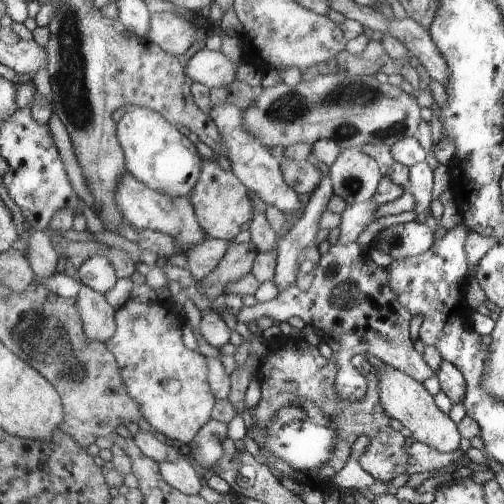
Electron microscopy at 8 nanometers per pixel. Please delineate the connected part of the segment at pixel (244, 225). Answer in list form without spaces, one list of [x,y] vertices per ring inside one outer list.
[[[209,160],[202,165],[200,180],[189,199],[197,211],[197,220],[208,237],[232,242],[239,232],[247,230],[253,218],[254,207],[246,190],[248,189],[232,171],[223,170],[220,165]]]

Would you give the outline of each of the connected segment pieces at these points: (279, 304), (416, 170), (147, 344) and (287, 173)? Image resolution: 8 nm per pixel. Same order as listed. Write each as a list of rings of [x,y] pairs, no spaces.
[[[356,241],[348,243],[347,245],[332,245],[329,248],[328,252],[321,256],[319,263],[316,265],[314,273],[315,275],[313,281],[305,291],[303,291],[301,288],[298,288],[295,284],[290,285],[288,288],[281,290],[279,292],[279,295],[271,301],[256,303],[251,307],[242,307],[237,316],[237,322],[244,322],[244,324],[247,325],[249,322],[257,321],[259,318],[262,318],[262,316],[270,316],[270,318],[273,318],[273,320],[275,322],[278,322],[279,324],[281,322],[286,322],[289,318],[292,318],[292,316],[298,316],[298,318],[302,318],[302,320],[305,322],[305,326],[312,326],[313,330],[317,333],[320,340],[327,342],[328,346],[330,346],[330,348],[332,348],[333,350],[332,356],[337,366],[337,375],[334,381],[334,390],[336,391],[338,398],[342,399],[343,401],[361,401],[364,396],[367,395],[368,382],[366,381],[366,377],[364,377],[360,373],[360,371],[358,371],[358,369],[356,369],[356,367],[354,367],[354,365],[350,363],[350,360],[352,360],[352,357],[356,356],[356,354],[370,354],[370,356],[376,356],[376,358],[378,358],[381,363],[384,362],[384,364],[390,366],[390,368],[394,368],[396,370],[402,371],[403,373],[406,373],[408,376],[413,377],[414,380],[422,382],[422,384],[426,379],[435,376],[435,372],[432,370],[432,367],[423,359],[423,356],[414,349],[413,341],[410,339],[409,329],[412,314],[405,306],[402,306],[402,304],[398,302],[395,290],[393,288],[390,288],[387,270],[384,267],[378,267],[378,265],[376,265],[374,261],[371,261],[370,256],[368,256],[367,252],[364,251]]]
[[[424,160],[409,167],[409,172],[411,180],[410,193],[415,198],[413,211],[417,214],[417,220],[424,223],[427,214],[432,214],[428,211],[428,206],[432,201],[433,169]]]
[[[128,299],[116,310],[117,332],[106,345],[120,365],[125,388],[137,400],[152,430],[187,447],[211,419],[216,400],[207,381],[204,355],[182,344],[183,320],[178,314],[164,314],[164,310],[150,312],[150,302],[138,304]]]
[[[283,157],[280,161],[283,179],[298,193],[312,194],[320,186],[322,177],[320,169],[314,167],[308,160],[295,161]]]

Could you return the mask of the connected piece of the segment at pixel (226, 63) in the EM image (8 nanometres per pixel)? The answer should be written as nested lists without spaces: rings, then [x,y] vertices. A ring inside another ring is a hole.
[[[206,48],[191,56],[186,74],[194,81],[210,88],[228,87],[236,82],[237,64],[232,62],[222,51]]]

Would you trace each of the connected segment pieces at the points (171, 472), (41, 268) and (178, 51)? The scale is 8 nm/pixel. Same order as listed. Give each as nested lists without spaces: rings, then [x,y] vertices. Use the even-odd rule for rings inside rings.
[[[183,454],[176,462],[166,461],[160,464],[161,475],[168,484],[186,495],[198,495],[203,479],[200,478],[192,460]]]
[[[36,231],[26,235],[29,239],[27,259],[36,280],[47,279],[56,273],[59,254],[45,231]]]
[[[152,13],[145,40],[157,44],[167,53],[182,57],[192,46],[198,28],[173,13]]]

